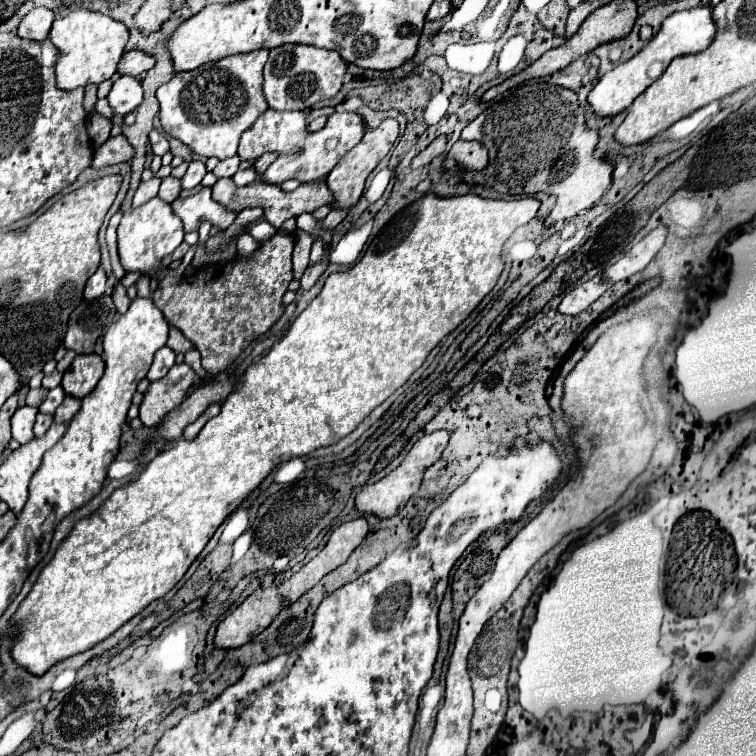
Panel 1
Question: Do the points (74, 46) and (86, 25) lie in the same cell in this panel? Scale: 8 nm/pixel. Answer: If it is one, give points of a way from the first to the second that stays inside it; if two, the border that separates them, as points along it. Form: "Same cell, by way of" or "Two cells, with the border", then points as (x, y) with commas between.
Same cell, by way of (78, 33)

